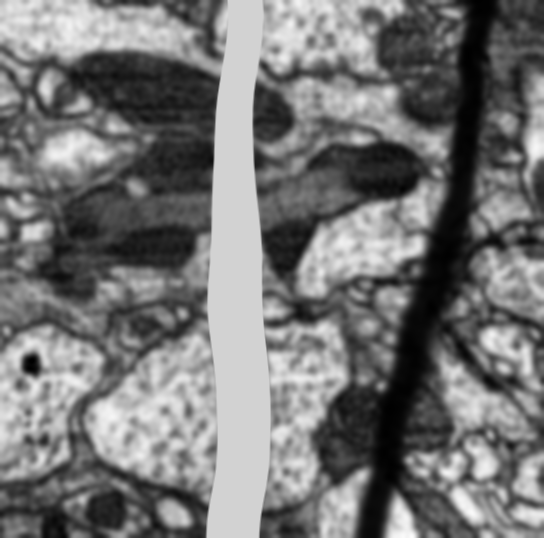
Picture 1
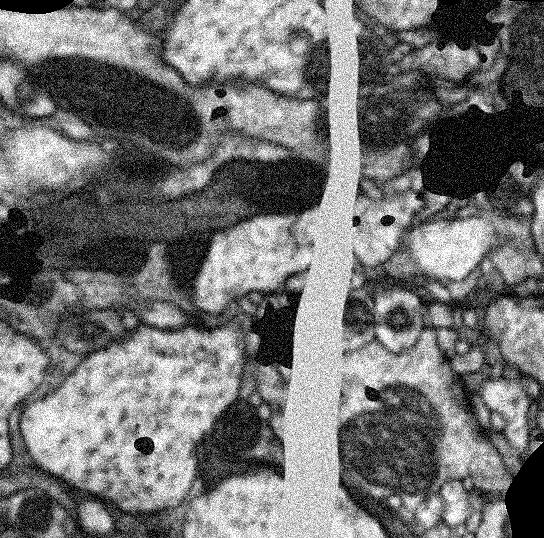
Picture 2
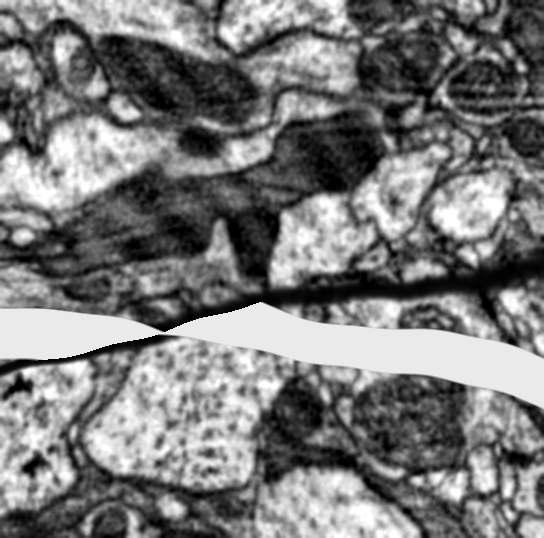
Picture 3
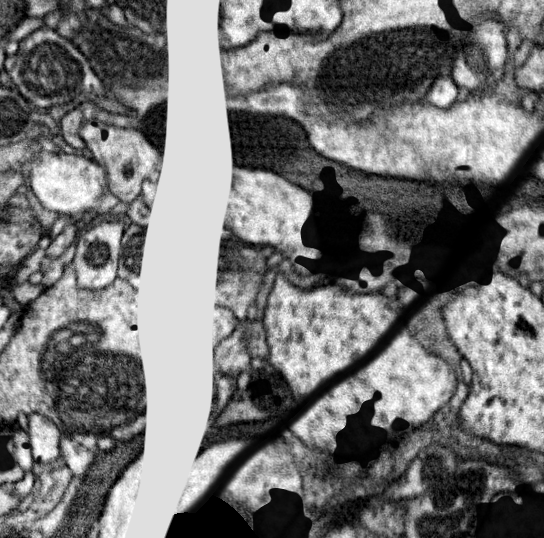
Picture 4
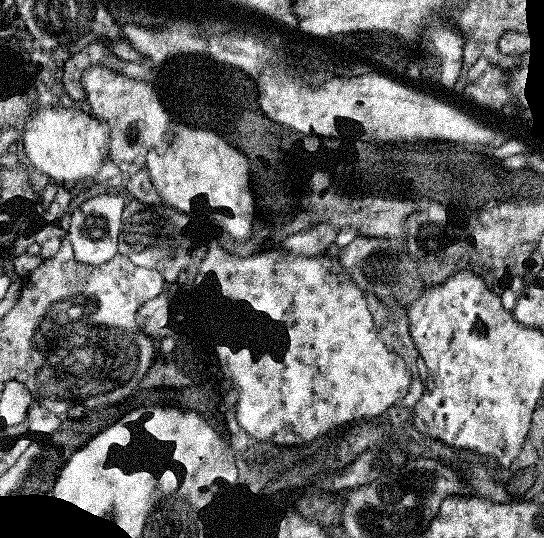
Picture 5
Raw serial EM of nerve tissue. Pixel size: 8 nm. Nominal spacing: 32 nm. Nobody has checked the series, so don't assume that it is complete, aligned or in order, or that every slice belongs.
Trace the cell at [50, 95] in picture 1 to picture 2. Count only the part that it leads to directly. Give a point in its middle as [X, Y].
[21, 95]

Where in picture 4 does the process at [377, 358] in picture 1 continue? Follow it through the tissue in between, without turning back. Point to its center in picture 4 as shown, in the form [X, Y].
[232, 357]

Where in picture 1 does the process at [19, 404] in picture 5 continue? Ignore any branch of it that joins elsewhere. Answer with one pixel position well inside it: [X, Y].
[488, 464]

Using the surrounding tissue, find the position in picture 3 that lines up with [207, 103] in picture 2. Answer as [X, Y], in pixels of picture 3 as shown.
[262, 71]

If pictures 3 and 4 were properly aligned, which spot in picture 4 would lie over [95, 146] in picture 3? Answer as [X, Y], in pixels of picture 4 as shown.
[474, 127]

